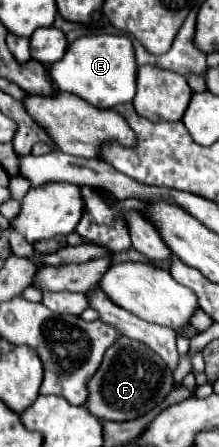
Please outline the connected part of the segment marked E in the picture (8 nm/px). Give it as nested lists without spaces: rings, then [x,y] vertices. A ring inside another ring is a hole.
[[[117,34],[81,36],[67,48],[65,56],[59,62],[51,64],[49,72],[57,90],[77,94],[79,98],[85,98],[85,102],[101,110],[127,104],[135,96],[135,76],[137,76],[135,50],[127,36]]]

